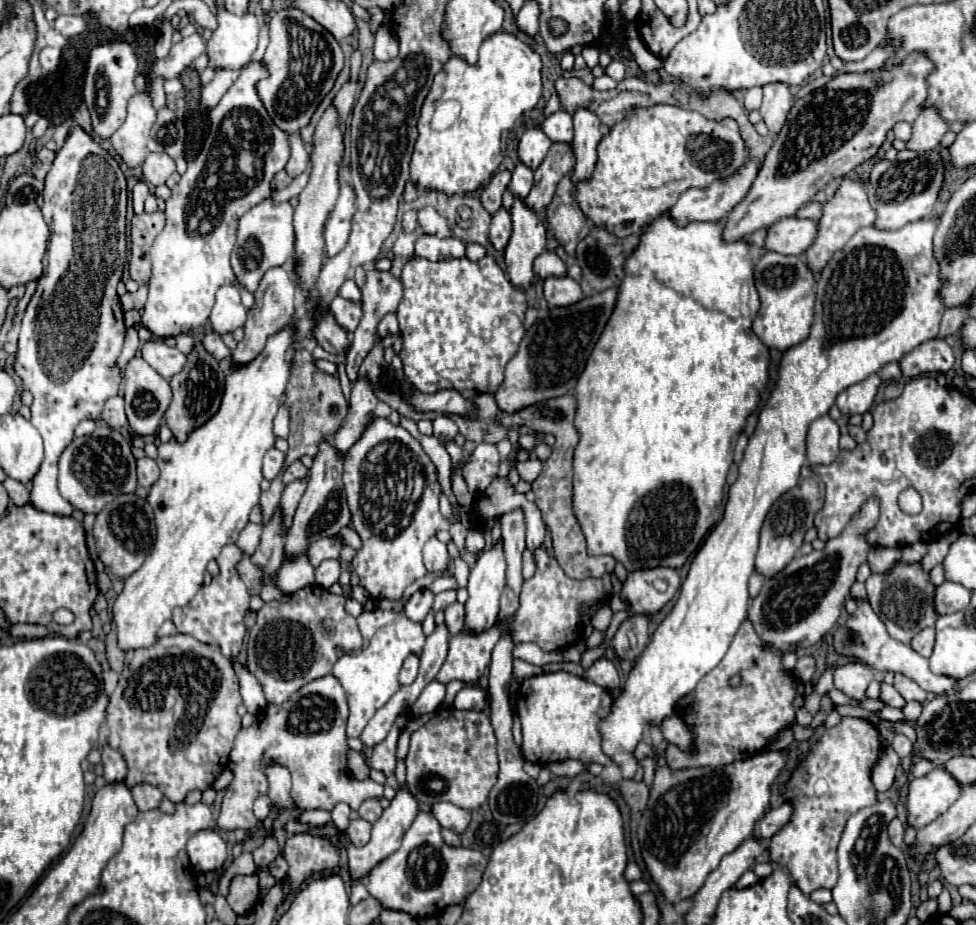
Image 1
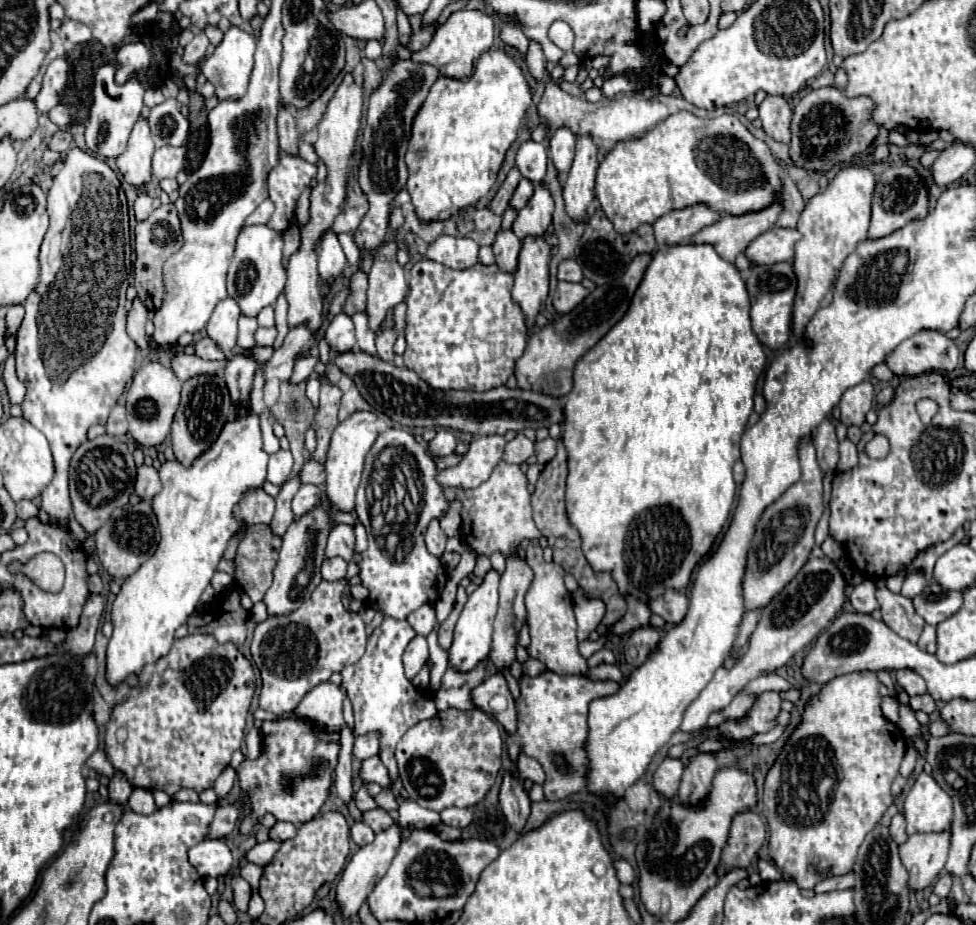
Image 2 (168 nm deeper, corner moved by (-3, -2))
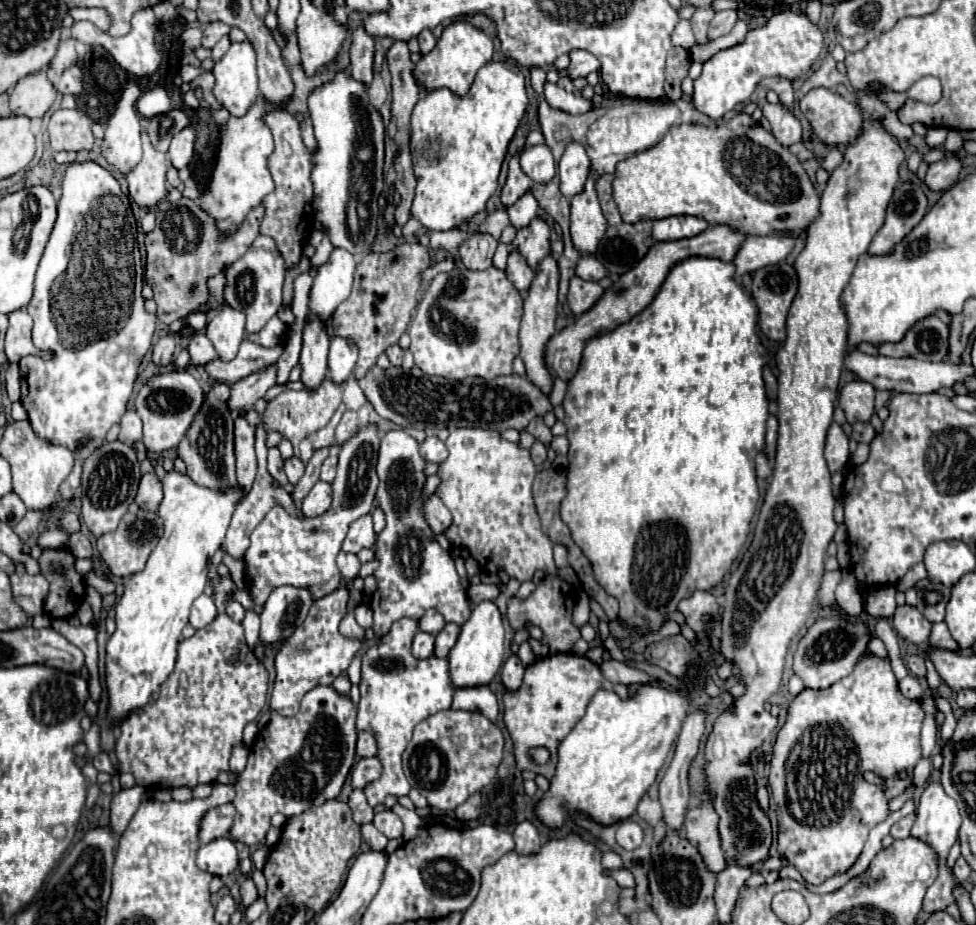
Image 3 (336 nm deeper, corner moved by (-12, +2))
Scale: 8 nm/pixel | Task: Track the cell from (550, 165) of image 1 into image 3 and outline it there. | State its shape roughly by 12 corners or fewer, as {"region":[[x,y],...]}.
{"region":[[536,217],[522,227],[512,249],[532,271],[550,255],[550,227]]}

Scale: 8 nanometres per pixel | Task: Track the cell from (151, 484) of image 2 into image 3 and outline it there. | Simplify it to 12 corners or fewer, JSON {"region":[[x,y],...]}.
{"region":[[154,473],[140,479],[136,503],[156,511],[162,499],[162,483]]}

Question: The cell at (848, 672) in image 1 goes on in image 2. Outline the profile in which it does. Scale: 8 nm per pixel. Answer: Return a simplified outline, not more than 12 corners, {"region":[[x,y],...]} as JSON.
{"region":[[873,671],[831,679],[763,787],[801,889],[851,871],[905,737]]}

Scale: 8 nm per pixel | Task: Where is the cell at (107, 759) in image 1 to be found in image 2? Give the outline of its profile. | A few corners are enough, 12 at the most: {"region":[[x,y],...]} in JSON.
{"region":[[115,771],[107,787],[109,801],[127,803],[133,787],[123,771]]}

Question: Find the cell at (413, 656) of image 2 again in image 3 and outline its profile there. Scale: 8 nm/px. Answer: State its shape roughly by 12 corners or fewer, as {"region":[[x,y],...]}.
{"region":[[418,629],[412,655],[418,659],[434,655],[434,635]]}

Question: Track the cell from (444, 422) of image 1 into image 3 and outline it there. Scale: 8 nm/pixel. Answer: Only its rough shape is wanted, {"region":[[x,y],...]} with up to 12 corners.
{"region":[[428,435],[420,443],[422,457],[430,463],[442,463],[448,455],[446,445]]}

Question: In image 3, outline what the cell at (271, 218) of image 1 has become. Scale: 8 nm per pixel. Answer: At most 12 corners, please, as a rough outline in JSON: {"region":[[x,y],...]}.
{"region":[[258,235],[226,269],[226,305],[258,333],[282,307],[284,259]]}

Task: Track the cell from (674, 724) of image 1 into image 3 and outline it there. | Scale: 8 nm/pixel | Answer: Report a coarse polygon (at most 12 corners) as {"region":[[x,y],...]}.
{"region":[[710,797],[686,813],[684,837],[718,875],[726,867]]}

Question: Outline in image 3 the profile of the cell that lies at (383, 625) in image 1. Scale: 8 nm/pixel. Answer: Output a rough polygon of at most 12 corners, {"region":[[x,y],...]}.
{"region":[[400,619],[362,657],[358,731],[378,743],[372,807],[410,793],[414,727],[452,705],[447,659]]}

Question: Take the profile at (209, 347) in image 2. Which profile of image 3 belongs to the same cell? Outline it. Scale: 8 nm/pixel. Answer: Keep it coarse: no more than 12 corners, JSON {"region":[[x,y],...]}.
{"region":[[204,333],[188,343],[190,365],[202,367],[218,357]]}

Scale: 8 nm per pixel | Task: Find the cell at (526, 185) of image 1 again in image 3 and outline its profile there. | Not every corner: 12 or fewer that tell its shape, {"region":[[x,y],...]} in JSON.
{"region":[[526,193],[508,209],[516,229],[536,217],[538,203]]}

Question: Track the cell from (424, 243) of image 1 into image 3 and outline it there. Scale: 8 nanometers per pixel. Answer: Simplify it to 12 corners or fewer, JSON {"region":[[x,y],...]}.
{"region":[[474,233],[458,247],[460,261],[474,271],[492,265],[498,241]]}

